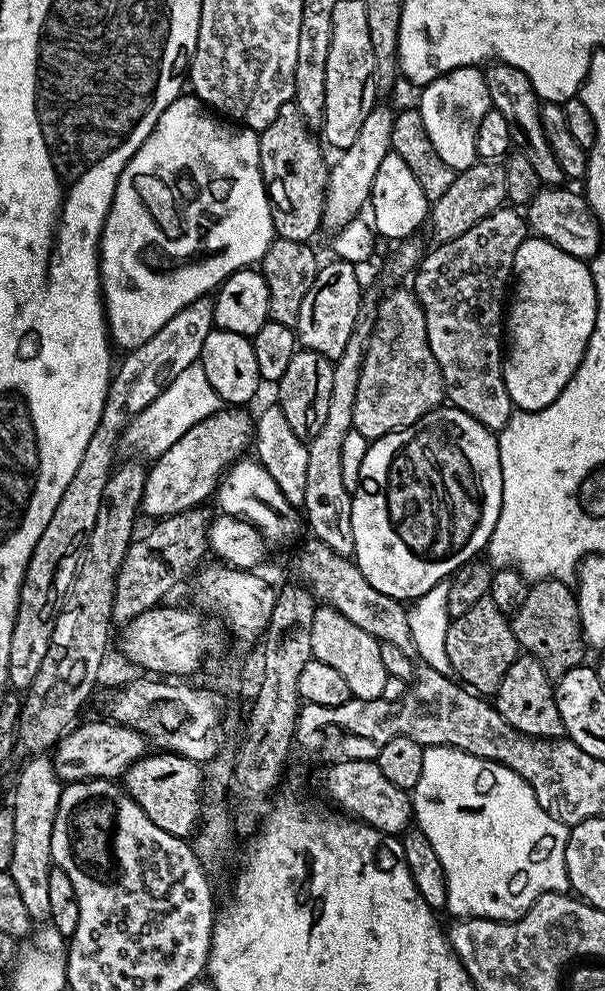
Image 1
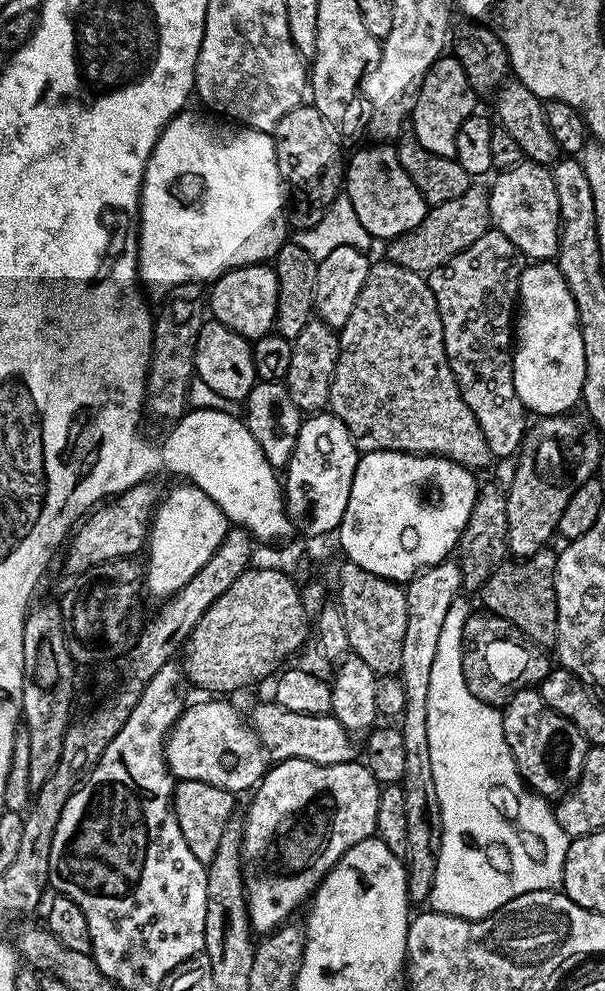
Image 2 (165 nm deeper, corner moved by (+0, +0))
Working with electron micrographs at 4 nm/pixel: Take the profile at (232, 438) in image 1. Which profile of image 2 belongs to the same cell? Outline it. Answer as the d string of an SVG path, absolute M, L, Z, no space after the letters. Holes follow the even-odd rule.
M152 482L135 484L119 496L101 503L95 510L87 513L88 521L75 529L68 553L64 556L64 568L71 574L90 570L94 564L104 564L108 560L132 558L136 551L145 547L148 529L152 522L152 513L156 511L158 492ZM81 527L81 528L80 528ZM80 528L80 529L79 529ZM76 536L76 537L75 537ZM72 542L72 545L70 545Z

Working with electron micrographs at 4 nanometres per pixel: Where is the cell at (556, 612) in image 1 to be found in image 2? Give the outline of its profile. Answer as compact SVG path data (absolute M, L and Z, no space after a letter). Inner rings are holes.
M545 546L533 556L513 559L500 565L484 583L483 607L509 620L518 631L535 644L552 646L556 643L558 630L558 602L556 601L556 558L557 553Z

